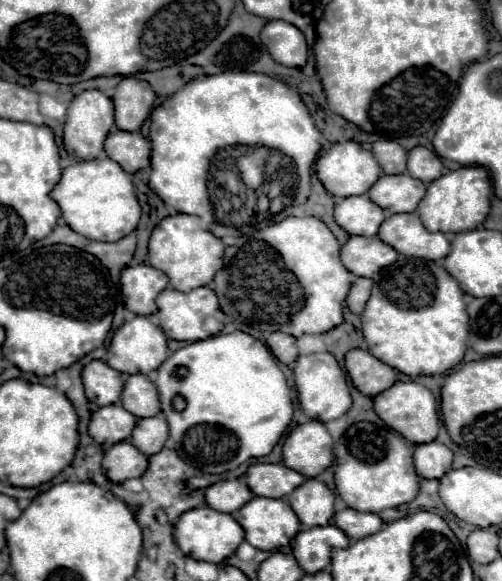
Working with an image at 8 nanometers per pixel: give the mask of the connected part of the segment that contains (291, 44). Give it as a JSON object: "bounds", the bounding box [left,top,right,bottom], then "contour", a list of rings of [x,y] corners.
{"bounds":[260,21,308,67],"contour":[[[270,21],[260,33],[262,43],[268,47],[274,61],[286,67],[304,67],[308,57],[308,45],[300,29],[286,21]]]}

